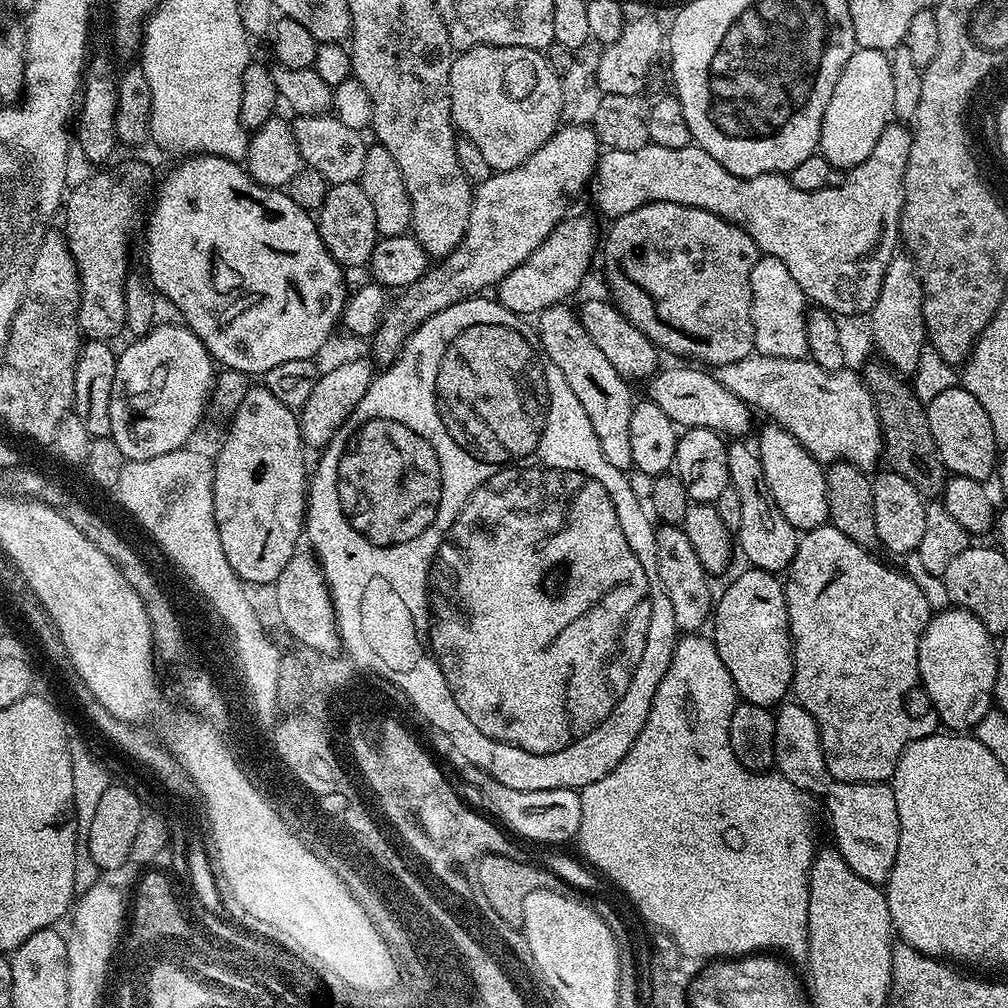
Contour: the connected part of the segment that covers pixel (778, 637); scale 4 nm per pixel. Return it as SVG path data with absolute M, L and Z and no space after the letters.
M751 566L745 569L721 596L719 593L710 636L716 642L718 658L730 670L739 699L771 709L789 695L792 687L792 637L788 634L784 586L771 572Z

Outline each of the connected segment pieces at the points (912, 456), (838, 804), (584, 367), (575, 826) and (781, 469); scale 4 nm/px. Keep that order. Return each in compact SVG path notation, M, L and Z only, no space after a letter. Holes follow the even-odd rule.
M879 358L869 359L862 369L862 379L872 393L872 405L876 408L880 433L884 439L882 460L891 471L902 474L910 486L914 486L925 498L936 498L944 491L949 471L944 467L934 446L934 434L930 434L930 422L926 404L915 396L911 383L901 373Z
M783 703L775 713L775 769L809 795L828 796L828 816L834 834L834 846L854 874L871 884L887 883L897 858L900 823L897 803L889 783L850 783L836 780L826 766L817 723L804 707Z
M556 304L553 308L539 313L538 344L545 356L562 370L562 378L574 390L574 398L582 402L582 410L590 418L590 426L594 426L594 434L598 434L598 446L602 446L602 454L606 462L628 470L632 468L630 458L630 414L634 403L634 395L629 381L606 362L602 350L594 346L590 334L582 326L579 315L572 312L564 304ZM540 336L540 340L539 340Z
M491 785L488 800L496 811L495 819L513 837L543 846L562 846L567 840L575 841L582 822L582 802L575 788L554 790L510 790L510 786Z
M768 422L760 432L758 443L762 474L766 474L766 486L770 486L770 494L782 510L786 522L801 533L828 520L828 503L826 502L826 468L818 463L810 453L801 446L793 432L789 432L779 422Z

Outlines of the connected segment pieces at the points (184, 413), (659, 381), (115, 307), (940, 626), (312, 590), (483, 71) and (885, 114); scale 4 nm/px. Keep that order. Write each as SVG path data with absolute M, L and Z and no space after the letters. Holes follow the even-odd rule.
M155 325L142 338L133 339L130 346L120 350L115 364L113 385L110 390L110 437L129 461L145 461L161 454L185 447L197 428L215 389L216 364L212 356L187 325Z
M700 366L688 367L692 368L665 367L659 374L651 377L650 399L662 406L666 418L673 420L681 429L709 428L728 438L747 437L748 427L752 424L753 409L742 398L730 394L730 390L722 386L719 378L708 373L711 371Z
M128 160L125 164L113 163L109 172L96 170L93 176L88 176L76 189L69 191L66 203L62 208L62 220L64 216L64 228L62 235L68 243L70 254L76 263L76 269L80 275L80 305L78 306L78 322L81 333L90 340L115 341L115 336L125 331L124 326L124 275L128 268L124 265L124 247L136 228L136 223L141 223L140 200L153 195L154 180L152 184L152 168L143 164L140 160Z
M955 606L937 611L929 620L919 642L919 674L924 692L932 702L937 719L954 732L975 729L978 722L991 711L994 704L998 650L994 638L975 614Z
M300 550L286 562L286 570L278 574L274 585L276 591L276 612L284 623L284 628L300 644L313 648L316 654L339 653L342 645L340 632L336 628L336 611L332 605L332 595L320 562L311 551ZM296 603L316 604L316 616L300 616L300 608Z
M489 44L471 48L453 59L448 89L457 133L478 146L496 172L522 166L562 124L561 77L548 65L544 52Z
M857 47L838 78L838 86L834 86L834 94L830 94L830 102L826 102L826 114L822 118L820 131L819 155L825 156L832 167L845 170L854 169L862 162L866 162L870 150L874 150L874 142L878 142L882 130L893 119L893 106L894 74L889 53Z

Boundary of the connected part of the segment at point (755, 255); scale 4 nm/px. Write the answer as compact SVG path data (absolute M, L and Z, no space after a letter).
M678 202L644 204L630 214L615 217L611 224L608 237L602 240L604 276L612 291L611 299L657 349L676 356L689 356L692 359L689 361L704 366L738 362L753 355L750 270L754 270L762 253L746 230L710 210L682 206Z

